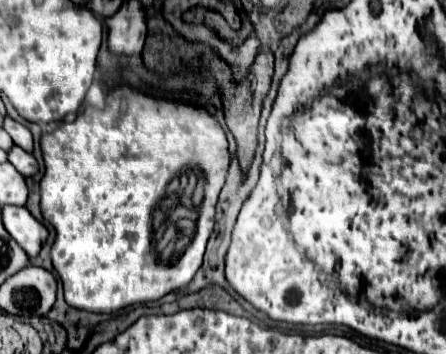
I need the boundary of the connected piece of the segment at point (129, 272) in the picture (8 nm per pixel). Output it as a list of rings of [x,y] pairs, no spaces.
[[[124,83],[106,95],[106,103],[104,109],[86,107],[76,121],[60,123],[58,129],[40,139],[46,165],[40,181],[40,207],[42,217],[56,229],[56,241],[50,253],[52,263],[62,279],[66,303],[92,313],[112,313],[132,303],[156,301],[192,281],[202,265],[204,249],[214,227],[216,201],[230,167],[226,133],[218,119],[204,107],[186,101],[156,99]]]

